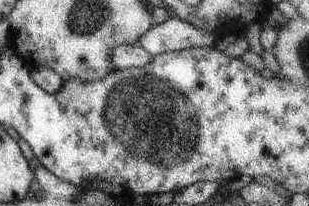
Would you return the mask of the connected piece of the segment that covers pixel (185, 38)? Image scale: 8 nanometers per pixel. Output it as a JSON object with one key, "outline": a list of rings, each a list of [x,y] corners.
{"outline":[[[172,16],[161,23],[153,24],[135,41],[135,45],[153,56],[191,47],[212,47],[213,36],[214,33],[201,31],[191,23]]]}

